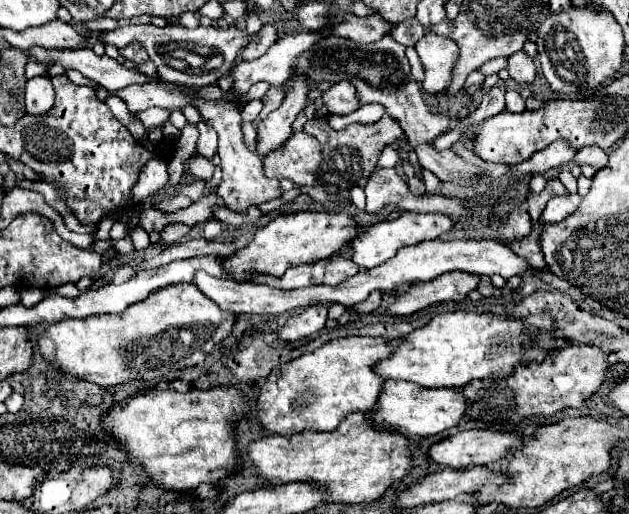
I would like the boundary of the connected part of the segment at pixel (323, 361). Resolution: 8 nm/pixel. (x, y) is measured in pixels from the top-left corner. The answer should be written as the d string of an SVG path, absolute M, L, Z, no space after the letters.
M335 338L321 348L315 348L313 352L305 352L303 356L277 366L273 374L267 376L257 398L257 420L261 428L279 436L291 436L305 430L323 432L335 430L337 422L341 422L341 418L351 412L369 412L377 402L383 384L383 378L373 374L371 366L373 362L379 362L381 358L387 358L391 354L387 342L389 340L385 338Z

